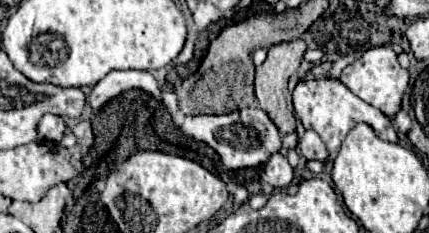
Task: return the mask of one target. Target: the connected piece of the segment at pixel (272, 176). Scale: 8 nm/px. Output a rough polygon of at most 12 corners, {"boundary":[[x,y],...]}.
{"boundary":[[275,153],[263,167],[261,181],[275,189],[289,187],[293,167]]}

